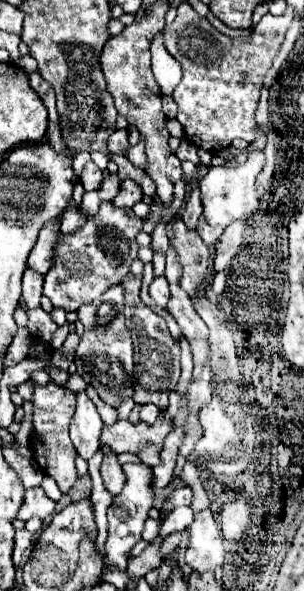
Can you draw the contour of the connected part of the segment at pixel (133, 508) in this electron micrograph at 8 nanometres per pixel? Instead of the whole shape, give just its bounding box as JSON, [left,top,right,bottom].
[105,464,155,570]

